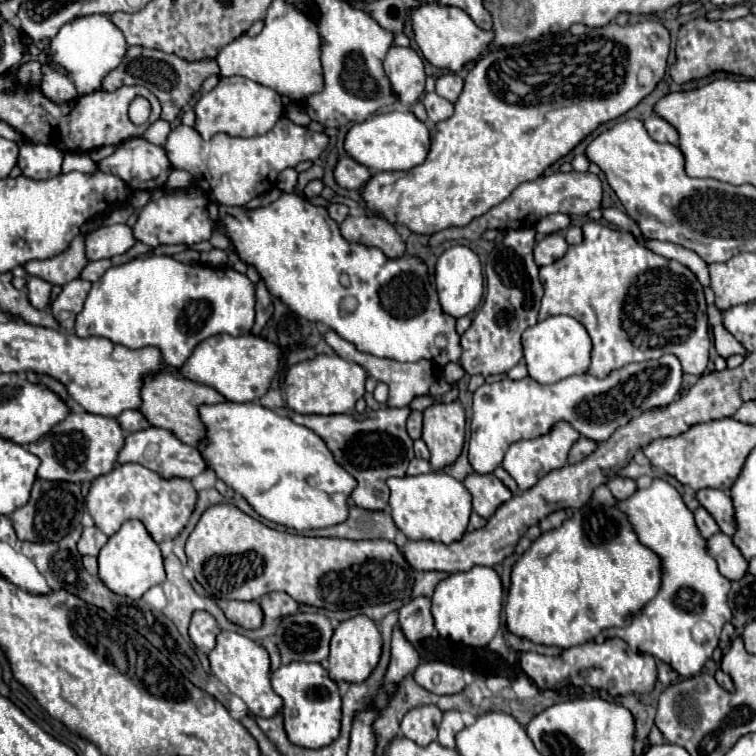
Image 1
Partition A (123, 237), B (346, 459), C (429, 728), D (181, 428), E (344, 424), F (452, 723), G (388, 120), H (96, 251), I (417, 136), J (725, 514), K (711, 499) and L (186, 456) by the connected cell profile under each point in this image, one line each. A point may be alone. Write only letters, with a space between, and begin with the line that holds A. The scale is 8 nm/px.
A H
B E
C
D
F
G I
J K
L

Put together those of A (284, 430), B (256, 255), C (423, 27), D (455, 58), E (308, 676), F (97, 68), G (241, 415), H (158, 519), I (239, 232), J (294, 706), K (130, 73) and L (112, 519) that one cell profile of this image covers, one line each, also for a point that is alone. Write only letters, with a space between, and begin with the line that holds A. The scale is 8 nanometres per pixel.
A G
B I
C D
E J
F
H L
K

